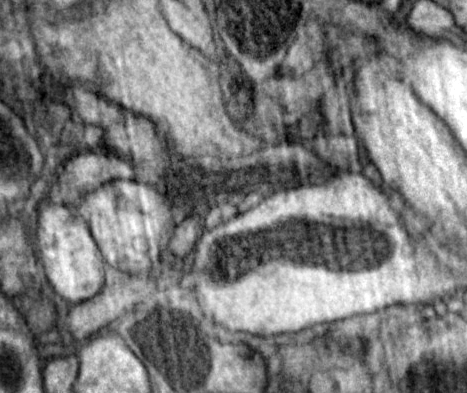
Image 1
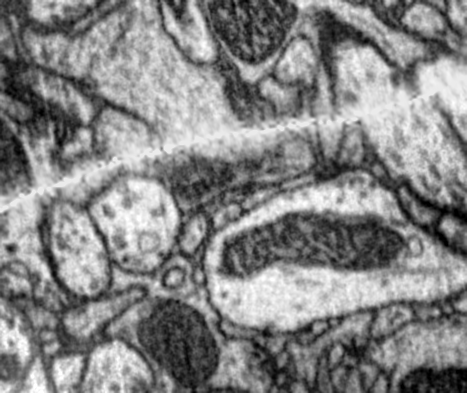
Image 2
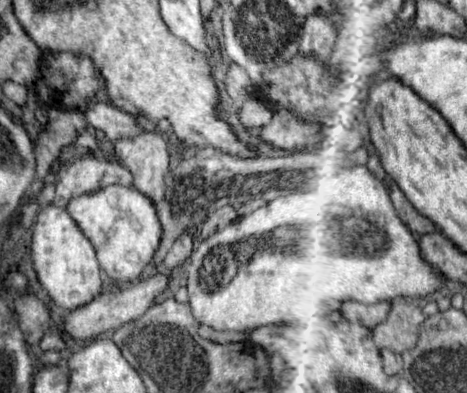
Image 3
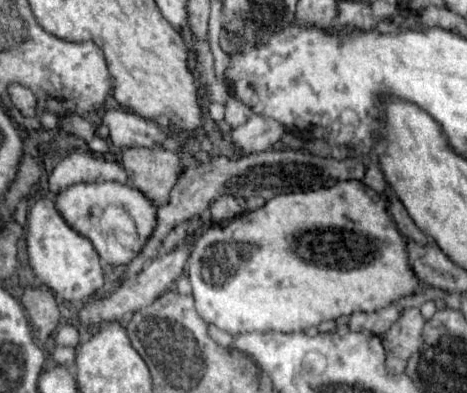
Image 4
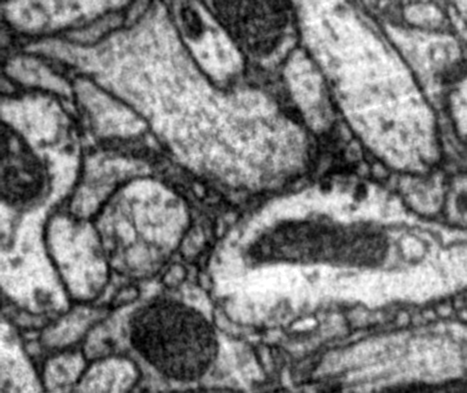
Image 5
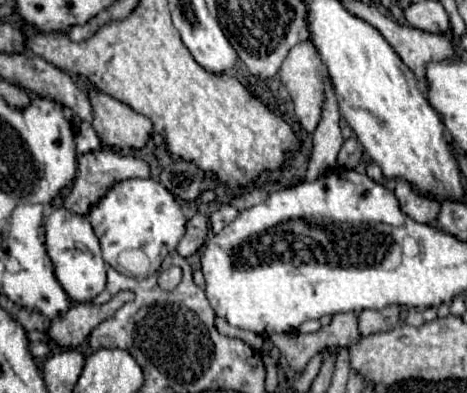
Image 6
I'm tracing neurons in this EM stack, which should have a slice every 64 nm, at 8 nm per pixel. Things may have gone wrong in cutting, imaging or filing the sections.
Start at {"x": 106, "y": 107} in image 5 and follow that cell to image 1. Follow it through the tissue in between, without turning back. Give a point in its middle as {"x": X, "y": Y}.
{"x": 133, "y": 136}

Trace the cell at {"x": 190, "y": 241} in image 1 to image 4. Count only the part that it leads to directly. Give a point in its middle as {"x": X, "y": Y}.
{"x": 180, "y": 233}

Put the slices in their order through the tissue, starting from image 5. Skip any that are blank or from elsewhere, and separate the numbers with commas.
5, 6, 2, 1, 3, 4

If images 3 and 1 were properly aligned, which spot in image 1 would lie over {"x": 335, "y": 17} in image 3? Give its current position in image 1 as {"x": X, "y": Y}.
{"x": 329, "y": 3}

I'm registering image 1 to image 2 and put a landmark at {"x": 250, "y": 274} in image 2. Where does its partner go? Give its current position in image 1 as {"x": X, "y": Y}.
{"x": 244, "y": 276}

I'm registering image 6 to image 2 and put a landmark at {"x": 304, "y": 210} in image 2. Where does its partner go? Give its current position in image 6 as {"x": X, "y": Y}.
{"x": 298, "y": 212}

